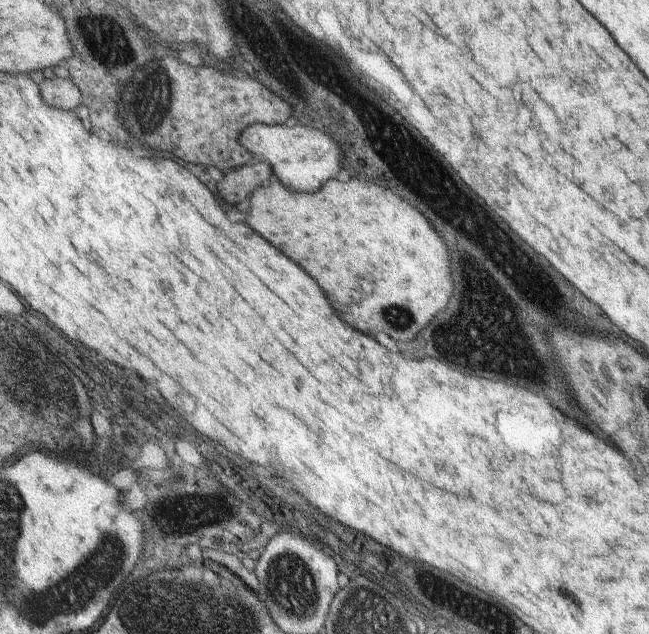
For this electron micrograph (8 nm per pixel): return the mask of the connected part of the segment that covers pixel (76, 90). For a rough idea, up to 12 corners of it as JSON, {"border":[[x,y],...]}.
{"border":[[60,75],[45,79],[47,105],[75,111],[84,102],[75,80]]}

